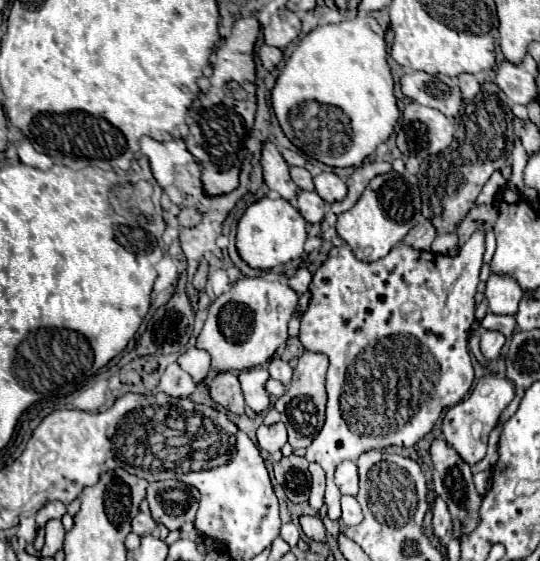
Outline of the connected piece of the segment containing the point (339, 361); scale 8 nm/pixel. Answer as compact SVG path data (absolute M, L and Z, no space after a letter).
M473 233L459 255L435 255L413 247L397 245L381 261L357 261L347 245L333 247L327 261L315 271L309 291L313 293L307 313L301 317L299 341L305 351L321 353L329 359L327 371L327 409L325 425L307 447L307 461L319 463L327 475L325 505L327 517L339 521L339 489L333 483L335 467L349 459L355 461L363 451L389 445L411 447L425 437L439 419L443 407L459 403L473 385L473 363L467 337L475 319L475 289L479 283L485 235Z

